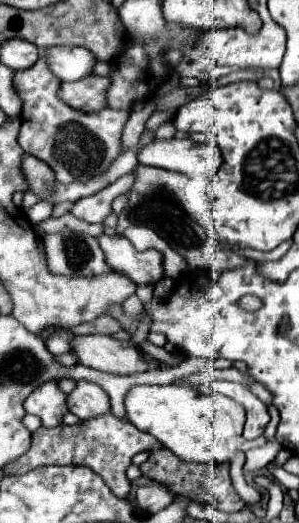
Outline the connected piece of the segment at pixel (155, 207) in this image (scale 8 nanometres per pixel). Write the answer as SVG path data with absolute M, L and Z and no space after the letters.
M137 166L135 176L137 180L129 192L129 206L119 214L117 234L123 234L125 228L129 228L131 224L149 226L149 204L151 204L151 228L157 230L159 236L167 240L169 246L187 260L191 270L207 268L213 272L223 272L225 268L231 270L245 266L245 262L249 262L247 258L243 258L241 262L237 254L231 254L219 246L213 228L213 204L211 204L213 198L209 196L205 184L199 184L197 180L185 174L151 166Z

